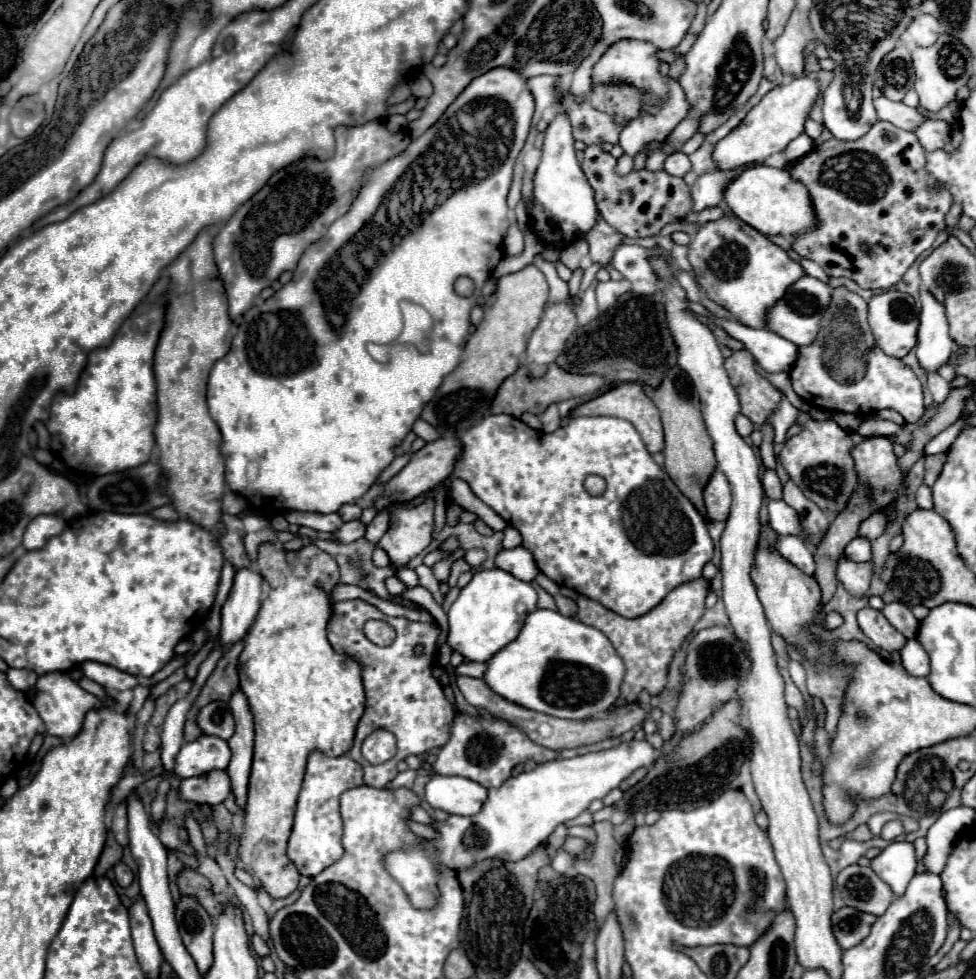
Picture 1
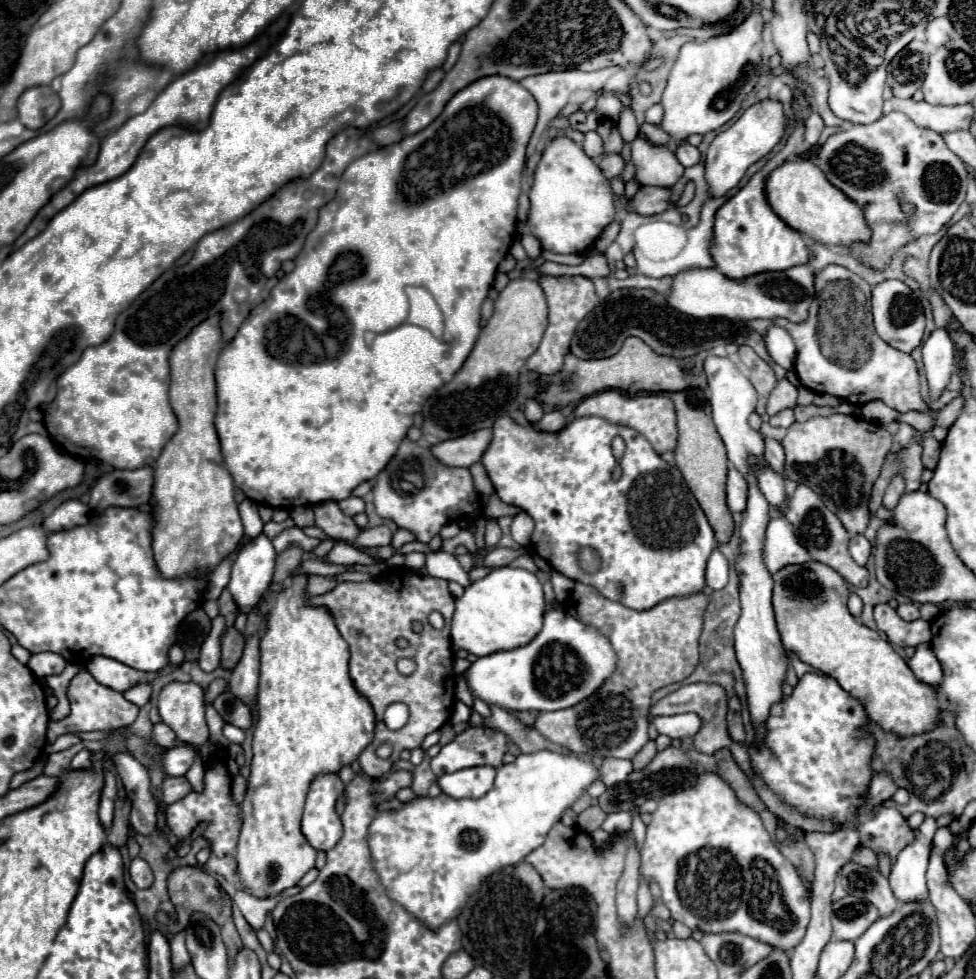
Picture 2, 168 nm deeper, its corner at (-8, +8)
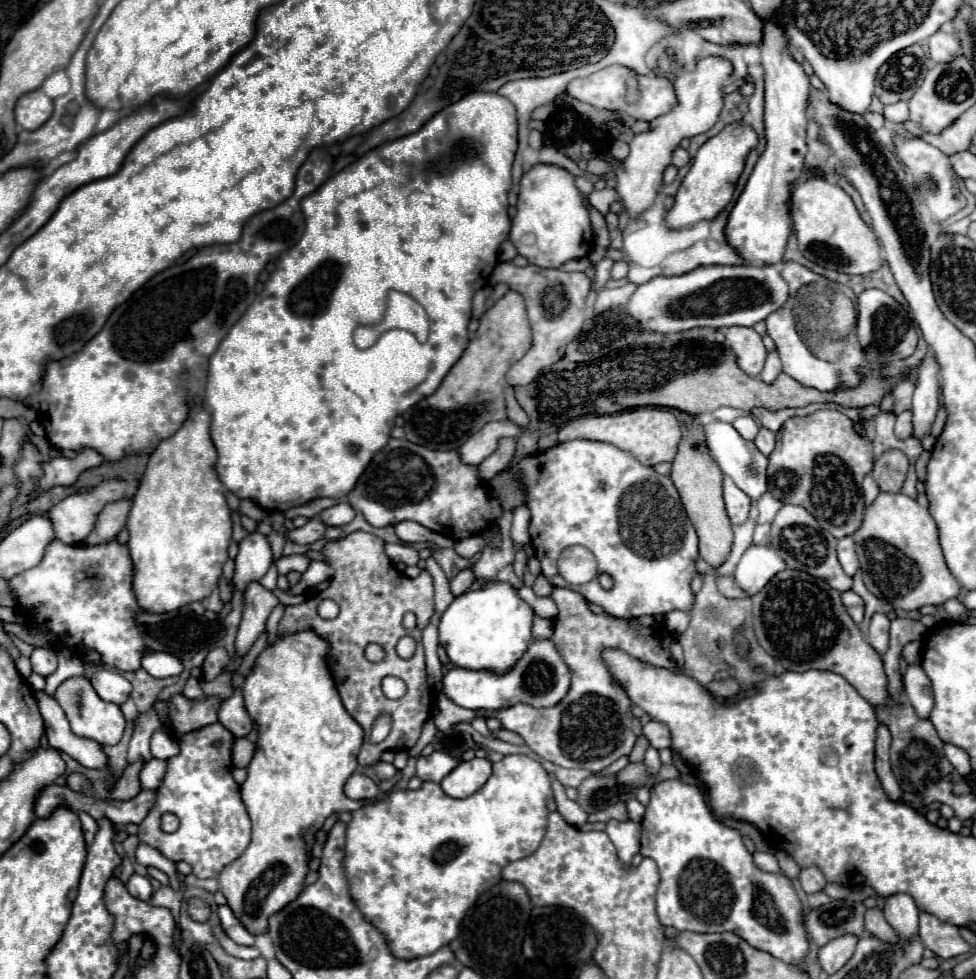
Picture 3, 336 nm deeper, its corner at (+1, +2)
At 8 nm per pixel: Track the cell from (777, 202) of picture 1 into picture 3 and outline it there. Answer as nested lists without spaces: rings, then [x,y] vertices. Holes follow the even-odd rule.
[[[817,176],[809,180],[799,180],[791,196],[791,210],[799,250],[807,260],[849,276],[871,274],[883,266],[885,260],[881,254],[877,234],[861,218],[851,196],[835,182]]]

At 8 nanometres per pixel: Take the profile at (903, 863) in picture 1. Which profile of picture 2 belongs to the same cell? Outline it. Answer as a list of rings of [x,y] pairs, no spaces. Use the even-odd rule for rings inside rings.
[[[924,820],[916,832],[914,842],[910,842],[892,864],[890,886],[900,902],[924,900],[928,898],[926,888],[926,866],[932,846],[932,836],[936,832],[936,820]]]

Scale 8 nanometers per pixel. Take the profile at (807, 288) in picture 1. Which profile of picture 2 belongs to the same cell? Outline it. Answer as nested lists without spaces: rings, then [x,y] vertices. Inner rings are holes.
[[[808,264],[790,268],[788,272],[764,272],[760,276],[750,276],[744,282],[728,280],[714,268],[682,272],[674,276],[672,292],[668,302],[672,308],[696,316],[696,318],[728,318],[728,320],[754,320],[754,318],[786,318],[790,322],[804,322],[808,318],[808,308],[814,298],[814,270]]]

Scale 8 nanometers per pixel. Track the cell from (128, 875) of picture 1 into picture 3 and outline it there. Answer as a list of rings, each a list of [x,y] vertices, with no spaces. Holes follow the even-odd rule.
[[[133,874],[133,876],[129,878],[127,890],[129,890],[131,896],[135,896],[135,898],[139,898],[139,900],[145,900],[145,902],[153,896],[153,888],[151,888],[149,878],[139,876],[139,874]]]

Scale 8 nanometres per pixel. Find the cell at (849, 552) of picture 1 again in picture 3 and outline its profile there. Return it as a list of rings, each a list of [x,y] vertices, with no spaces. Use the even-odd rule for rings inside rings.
[[[845,536],[839,540],[837,544],[837,556],[839,556],[839,562],[843,566],[843,570],[853,576],[859,568],[859,560],[857,560],[857,554],[855,554],[855,544],[853,544],[853,538],[851,536]]]

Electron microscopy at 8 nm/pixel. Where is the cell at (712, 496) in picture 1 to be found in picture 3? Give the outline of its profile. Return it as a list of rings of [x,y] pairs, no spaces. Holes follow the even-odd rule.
[[[725,478],[725,506],[727,506],[727,514],[731,518],[731,524],[743,524],[749,516],[749,508],[751,508],[751,498],[739,490],[731,478]]]

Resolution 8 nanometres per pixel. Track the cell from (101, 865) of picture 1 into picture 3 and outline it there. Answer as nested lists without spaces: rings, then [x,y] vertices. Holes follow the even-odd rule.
[[[143,760],[127,764],[115,790],[111,790],[113,800],[131,800],[141,792],[141,786],[139,786],[139,770],[141,768],[143,768]]]

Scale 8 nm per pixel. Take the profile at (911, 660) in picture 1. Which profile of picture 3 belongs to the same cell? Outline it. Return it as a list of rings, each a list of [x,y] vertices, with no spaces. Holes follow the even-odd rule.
[[[909,666],[907,674],[903,676],[903,690],[907,694],[907,700],[915,708],[915,714],[919,718],[929,718],[935,702],[931,680],[927,678],[927,674],[923,674],[921,666]]]

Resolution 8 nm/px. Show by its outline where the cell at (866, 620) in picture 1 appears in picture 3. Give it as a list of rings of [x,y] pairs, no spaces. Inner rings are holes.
[[[873,614],[867,640],[879,654],[887,652],[887,646],[889,646],[889,618],[885,614]]]

